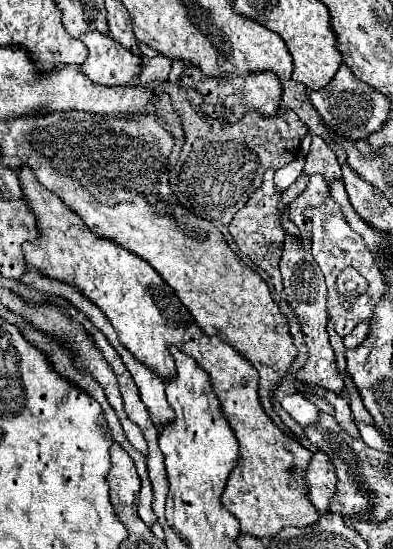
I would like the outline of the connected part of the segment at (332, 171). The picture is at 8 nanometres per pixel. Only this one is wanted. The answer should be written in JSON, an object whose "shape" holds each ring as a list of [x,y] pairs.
{"shape":[[[312,136],[312,146],[310,152],[306,156],[306,166],[304,166],[306,174],[322,174],[328,182],[332,178],[340,178],[340,164],[336,160],[336,154],[332,152],[332,148],[320,138],[320,136]]]}

